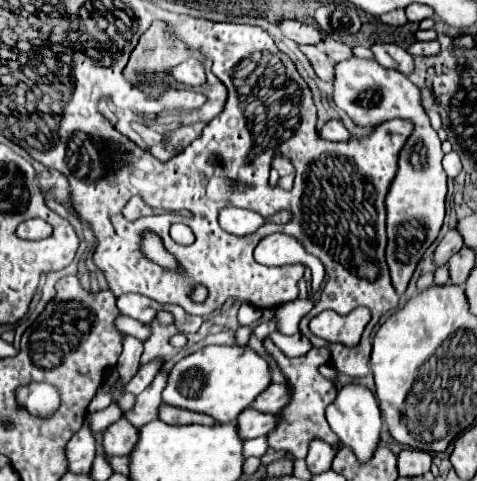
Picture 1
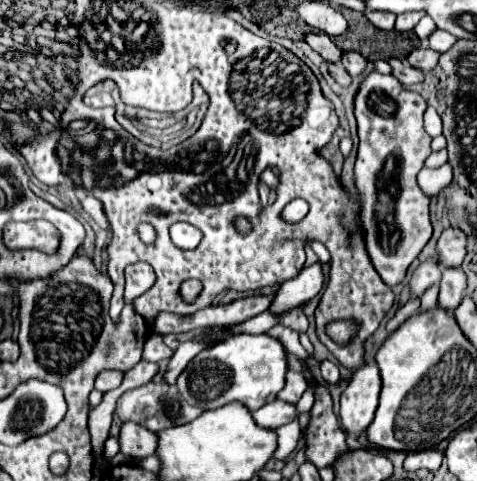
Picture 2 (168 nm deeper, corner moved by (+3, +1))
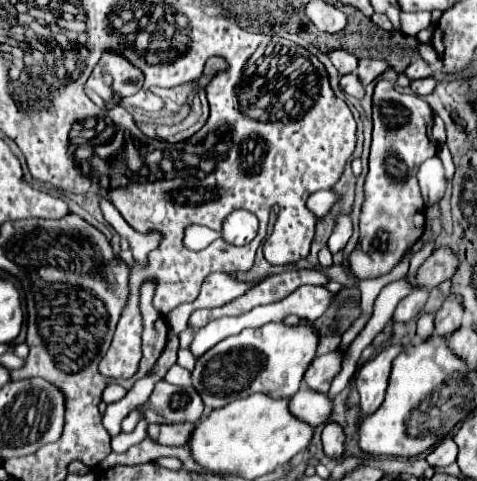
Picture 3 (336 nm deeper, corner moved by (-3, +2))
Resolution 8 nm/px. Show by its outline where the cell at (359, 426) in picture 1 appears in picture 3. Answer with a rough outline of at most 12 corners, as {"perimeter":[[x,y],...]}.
{"perimeter":[[390,343],[360,369],[364,415],[382,405],[390,365],[404,345]]}

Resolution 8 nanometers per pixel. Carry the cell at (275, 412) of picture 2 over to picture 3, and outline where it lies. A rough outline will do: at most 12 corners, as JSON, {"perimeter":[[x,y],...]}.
{"perimeter":[[300,387],[290,409],[312,427],[328,423],[332,399]]}

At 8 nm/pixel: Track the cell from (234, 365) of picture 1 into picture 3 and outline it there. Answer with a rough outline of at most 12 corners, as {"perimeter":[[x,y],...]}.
{"perimeter":[[266,323],[198,359],[208,409],[252,393],[292,397],[318,329]]}

